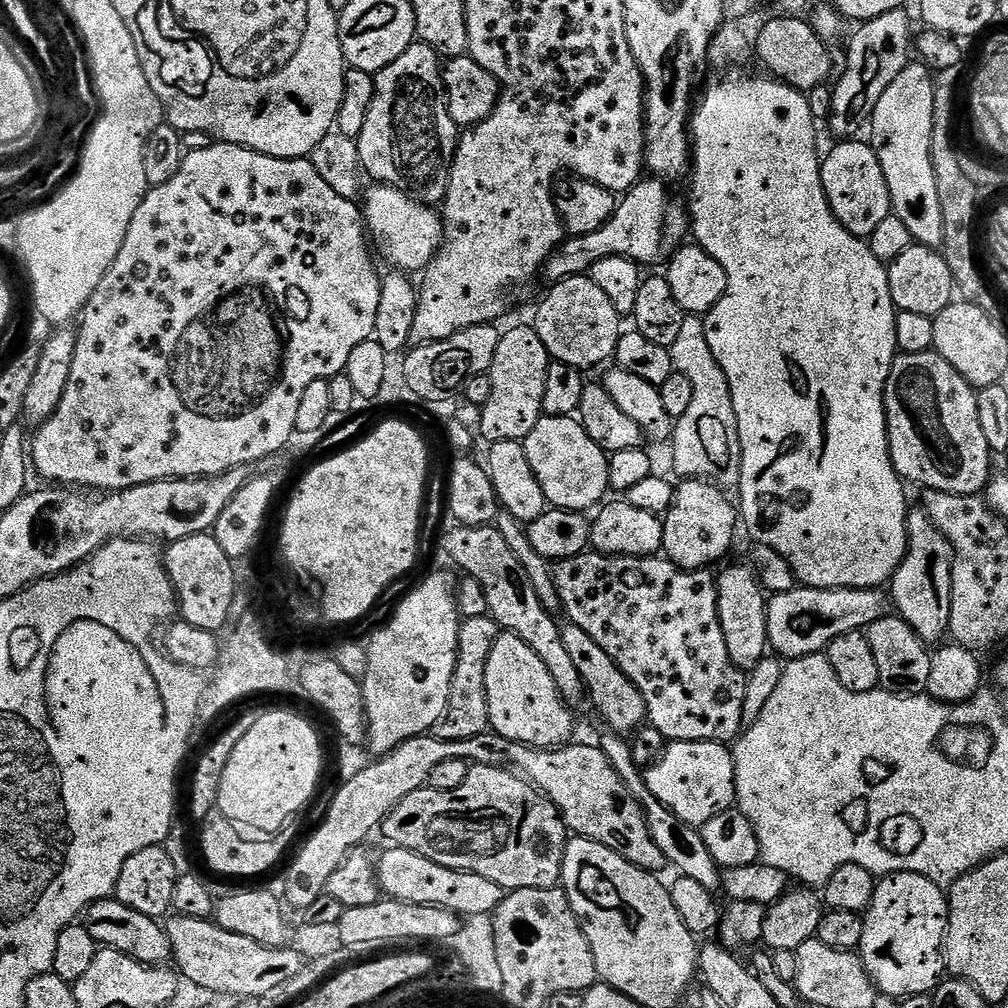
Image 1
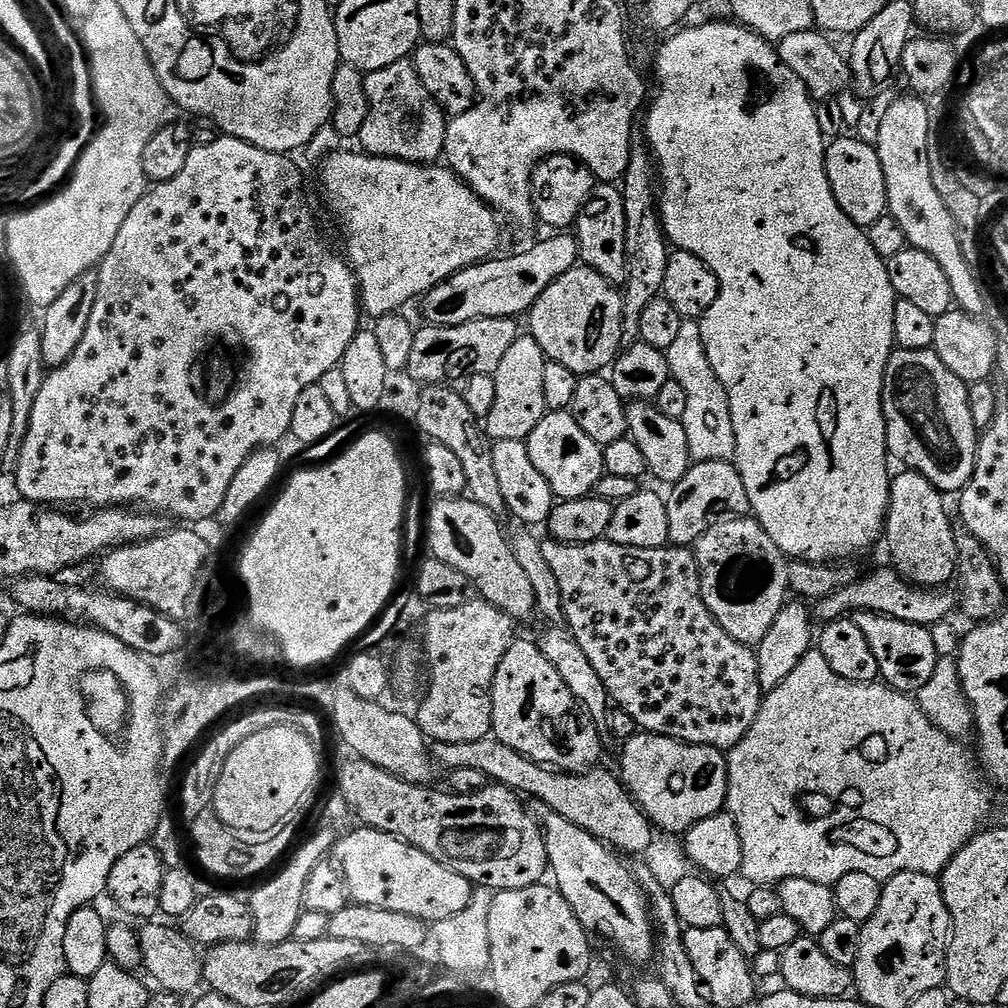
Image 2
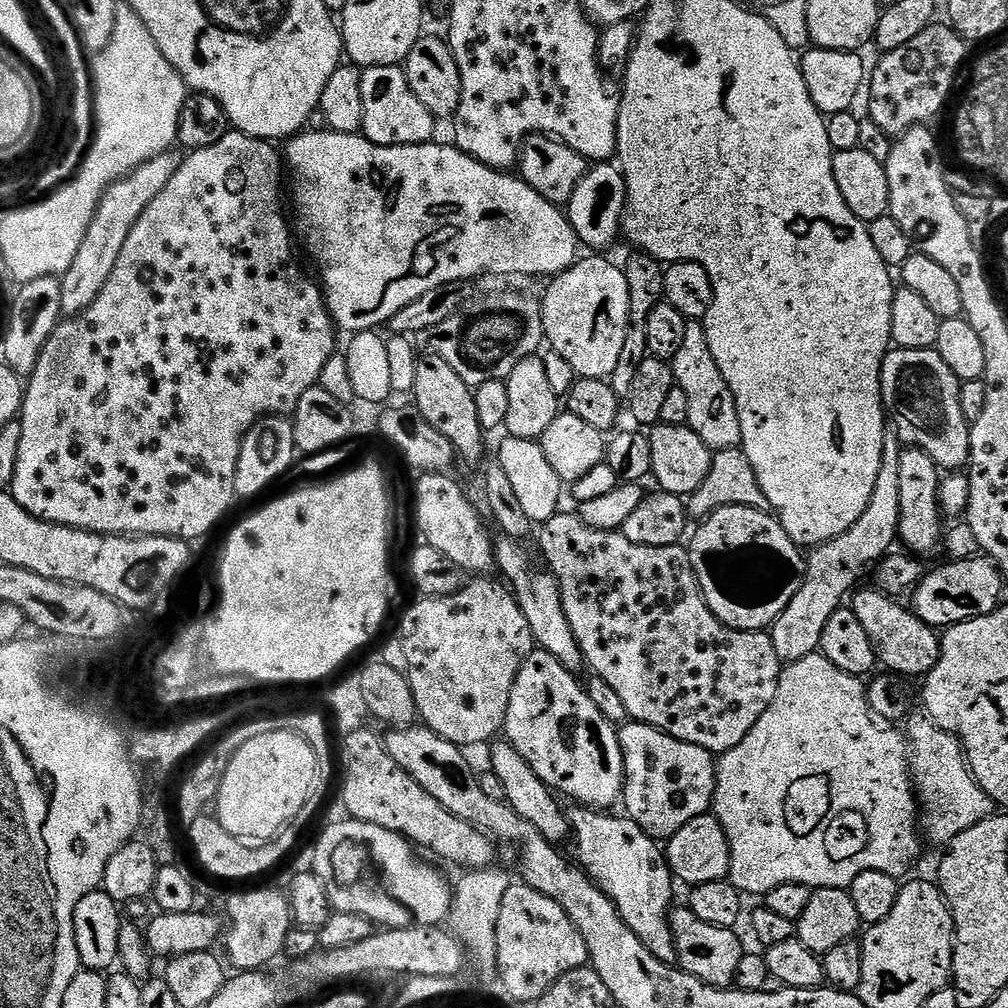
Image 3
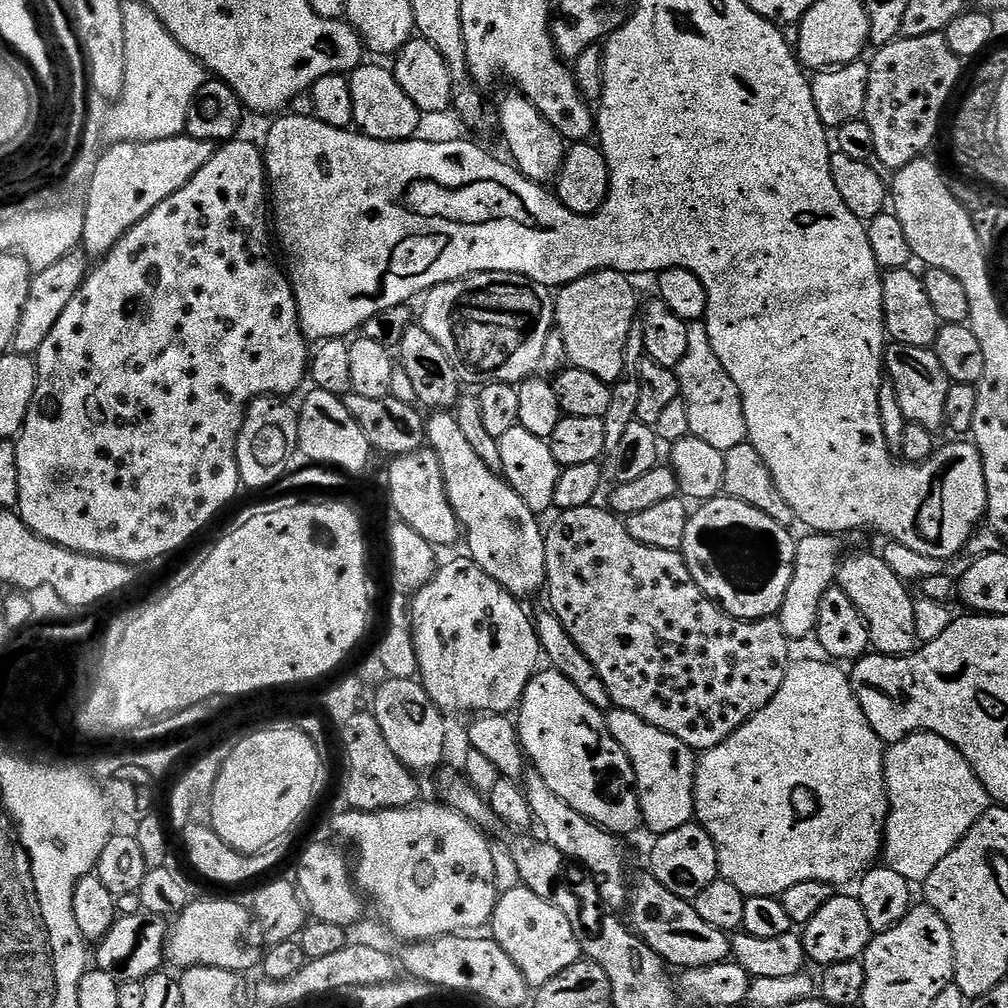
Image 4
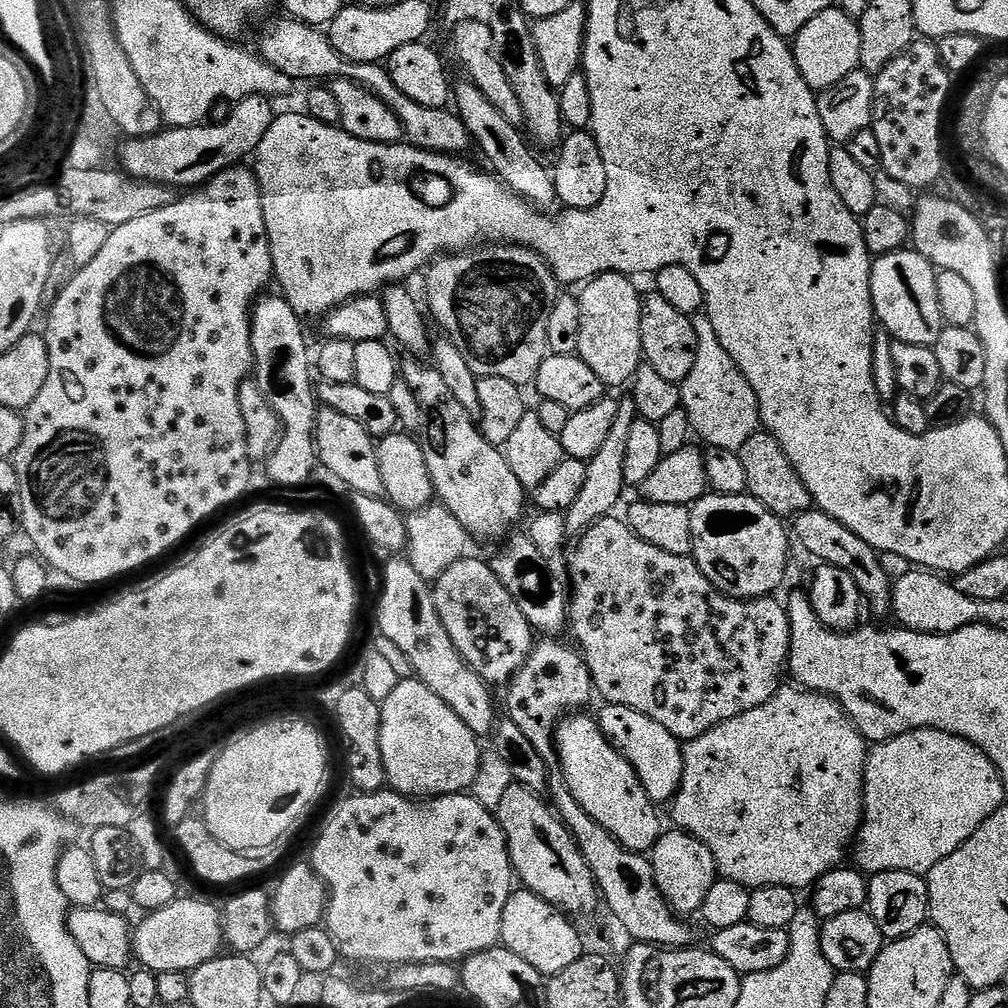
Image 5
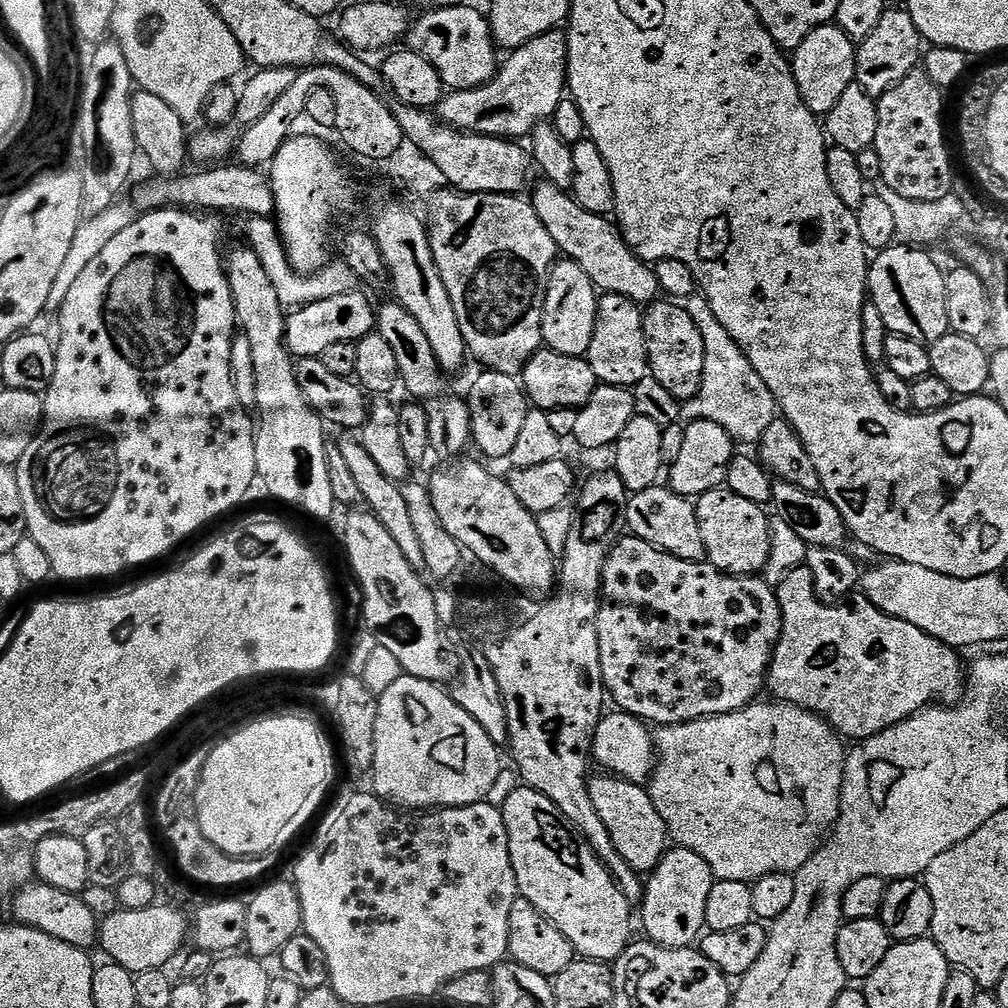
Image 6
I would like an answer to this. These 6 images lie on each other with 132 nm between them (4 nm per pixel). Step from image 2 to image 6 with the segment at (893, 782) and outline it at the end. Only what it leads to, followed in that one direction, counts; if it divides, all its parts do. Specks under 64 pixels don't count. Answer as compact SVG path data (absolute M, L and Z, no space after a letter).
M753 702L747 708L737 712L702 718L685 724L665 724L657 727L654 732L658 759L656 769L652 771L652 779L647 785L648 793L654 802L654 810L658 810L658 814L662 814L662 822L666 822L669 837L679 847L694 850L694 854L701 856L706 862L706 866L710 866L716 880L752 884L761 880L766 874L778 874L779 872L795 874L799 872L804 863L816 853L818 841L825 833L836 827L836 819L840 817L840 791L844 785L844 761L846 759L845 741L840 733L835 732L821 716L807 712L797 704L787 702L760 703Z

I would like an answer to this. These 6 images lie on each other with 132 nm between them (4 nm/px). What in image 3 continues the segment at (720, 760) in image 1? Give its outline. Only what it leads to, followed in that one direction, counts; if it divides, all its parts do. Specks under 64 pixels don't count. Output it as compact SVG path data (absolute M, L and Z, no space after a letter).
M628 722L619 729L624 759L623 811L648 836L666 842L686 822L709 815L716 789L716 765L713 753L702 746L690 746L670 738L657 728Z

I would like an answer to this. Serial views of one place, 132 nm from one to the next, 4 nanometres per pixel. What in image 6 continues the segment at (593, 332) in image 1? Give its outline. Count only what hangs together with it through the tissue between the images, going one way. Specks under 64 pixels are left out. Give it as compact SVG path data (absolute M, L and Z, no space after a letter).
M601 295L596 305L594 338L590 338L586 359L600 384L631 390L638 382L642 382L642 378L649 376L641 305L635 304L630 298Z

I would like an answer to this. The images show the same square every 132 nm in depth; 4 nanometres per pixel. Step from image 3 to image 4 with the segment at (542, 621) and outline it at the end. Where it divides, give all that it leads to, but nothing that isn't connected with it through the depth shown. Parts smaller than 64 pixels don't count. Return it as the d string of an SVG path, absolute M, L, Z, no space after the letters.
M433 411L427 417L424 434L427 447L432 448L434 454L438 454L438 462L442 466L446 498L458 518L463 539L465 541L468 539L467 555L482 570L486 570L486 574L490 574L490 578L494 578L494 582L502 585L512 596L525 598L524 596L536 596L539 592L541 595L545 591L548 579L546 578L545 529L542 524L540 528L539 522L536 521L539 520L537 513L532 512L530 506L526 506L526 502L522 502L522 498L518 498L518 494L514 494L514 490L504 481L500 472L490 470L490 466L486 466L486 462L482 462L482 458L478 458L474 446L470 446L468 439L462 435L462 429L458 426L455 415L451 411Z

